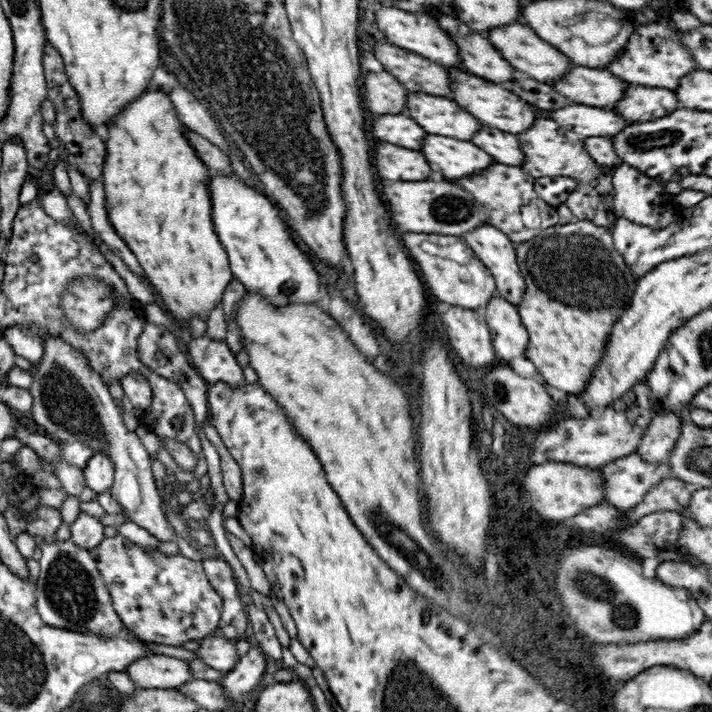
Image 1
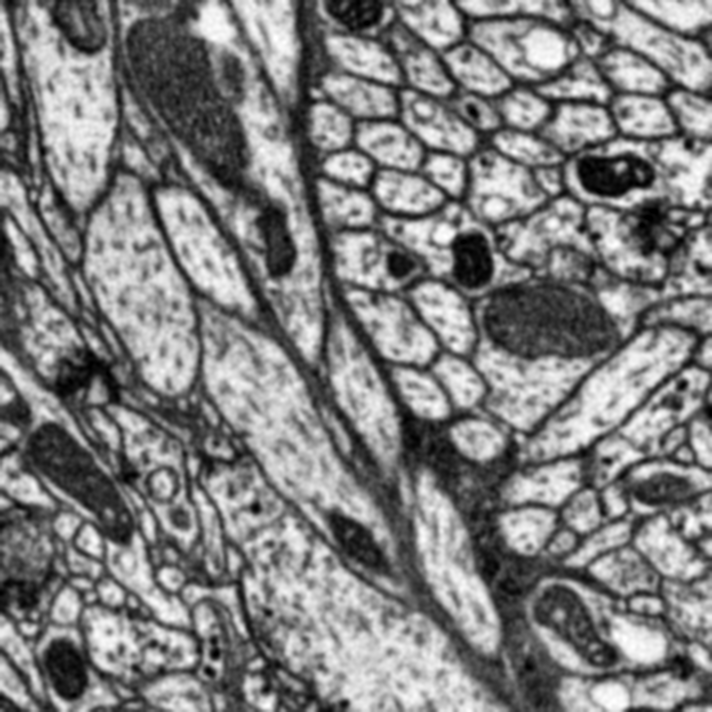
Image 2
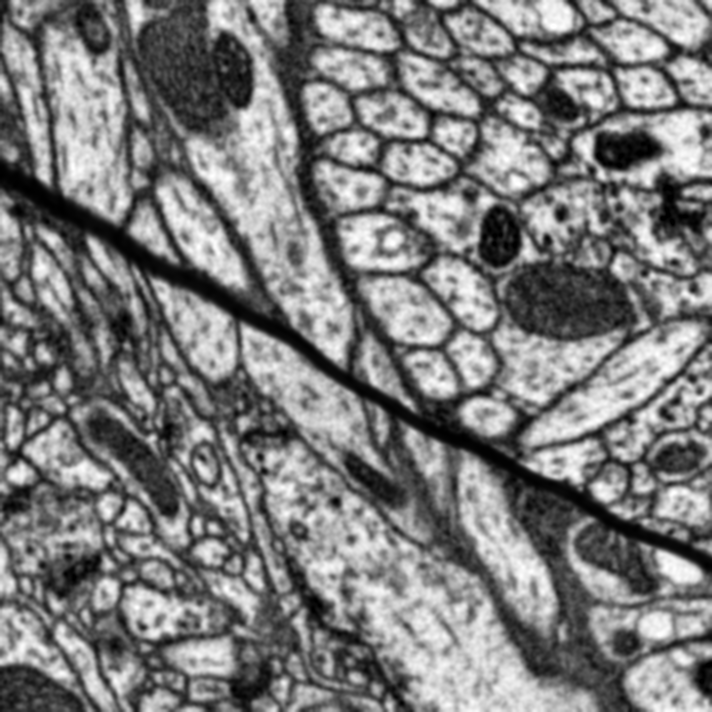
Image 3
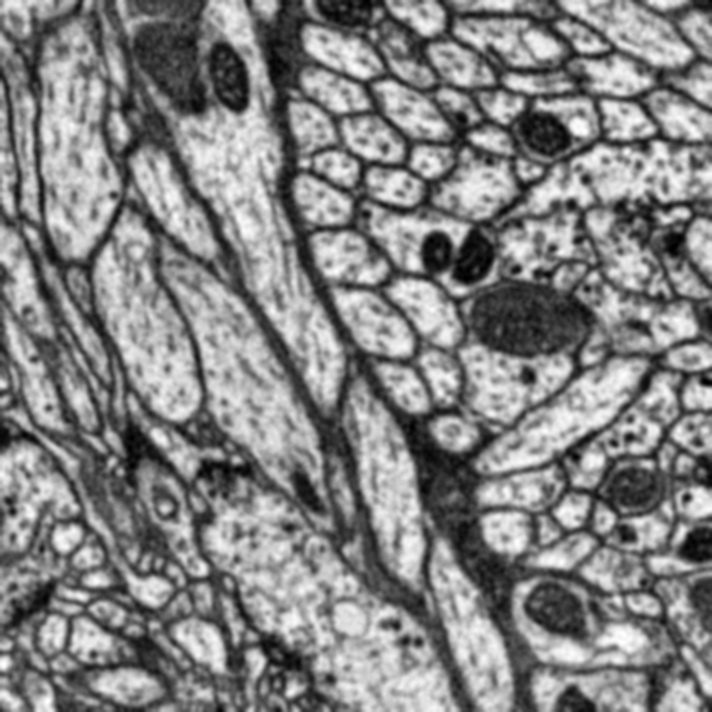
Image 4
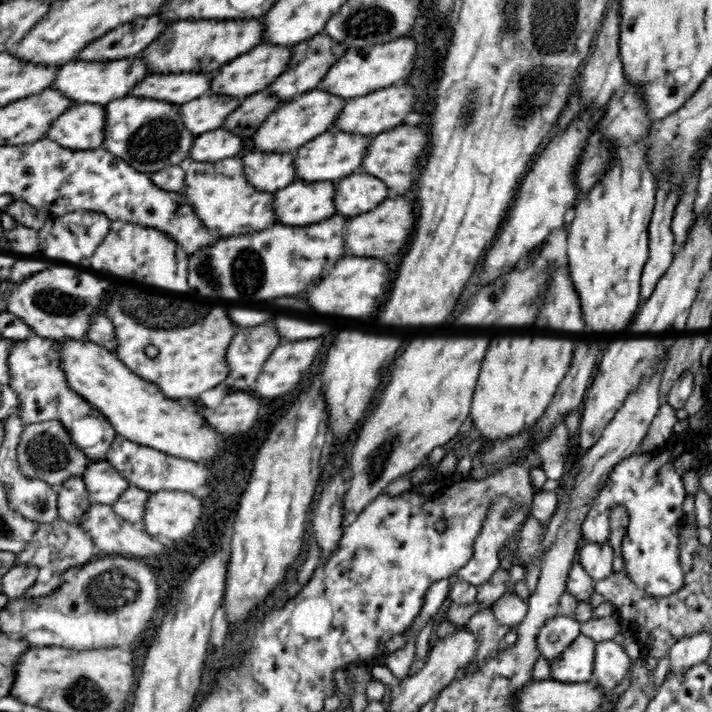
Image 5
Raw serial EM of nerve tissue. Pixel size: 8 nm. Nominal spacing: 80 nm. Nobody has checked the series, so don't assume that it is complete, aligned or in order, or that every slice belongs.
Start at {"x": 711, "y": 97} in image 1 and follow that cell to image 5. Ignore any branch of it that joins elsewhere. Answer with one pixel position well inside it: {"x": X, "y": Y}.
{"x": 81, "y": 128}

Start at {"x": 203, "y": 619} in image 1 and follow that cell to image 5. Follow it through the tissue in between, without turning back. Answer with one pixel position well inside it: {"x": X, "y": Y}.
{"x": 576, "y": 666}

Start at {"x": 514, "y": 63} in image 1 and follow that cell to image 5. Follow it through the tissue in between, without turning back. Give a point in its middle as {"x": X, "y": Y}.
{"x": 263, "y": 65}

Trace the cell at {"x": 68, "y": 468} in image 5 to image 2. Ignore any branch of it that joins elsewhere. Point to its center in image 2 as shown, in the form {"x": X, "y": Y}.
{"x": 655, "y": 486}

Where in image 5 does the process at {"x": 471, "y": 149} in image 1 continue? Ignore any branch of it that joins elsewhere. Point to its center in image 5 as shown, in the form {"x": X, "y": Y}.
{"x": 300, "y": 204}

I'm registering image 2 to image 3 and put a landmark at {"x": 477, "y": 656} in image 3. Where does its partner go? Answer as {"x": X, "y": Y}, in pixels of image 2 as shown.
{"x": 426, "y": 700}

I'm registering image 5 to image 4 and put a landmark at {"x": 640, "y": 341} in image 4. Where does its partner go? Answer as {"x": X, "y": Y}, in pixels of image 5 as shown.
{"x": 43, "y": 311}

